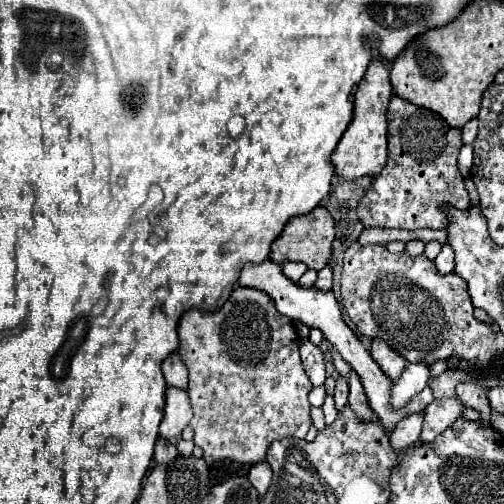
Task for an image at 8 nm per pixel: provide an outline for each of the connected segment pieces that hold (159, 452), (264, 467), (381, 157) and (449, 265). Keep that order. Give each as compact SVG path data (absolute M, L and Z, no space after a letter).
M158 438L156 442L156 450L154 450L154 462L156 464L168 464L176 458L176 446L172 442L166 442L162 438Z
M260 462L260 464L254 464L248 472L248 478L252 482L252 486L260 492L260 496L264 496L268 490L268 484L272 482L272 470L266 462Z
M380 58L372 60L354 94L352 122L332 154L332 164L336 166L336 174L344 176L346 180L356 180L360 176L378 176L380 170L386 166L386 136L388 136L386 110L392 94L394 92L390 86L386 62Z
M444 244L434 262L436 262L436 268L438 268L442 274L452 272L452 270L454 270L454 250L452 250L448 244Z

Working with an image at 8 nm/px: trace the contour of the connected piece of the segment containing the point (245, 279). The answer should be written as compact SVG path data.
M264 260L262 264L256 264L256 266L244 266L242 274L240 274L240 280L238 280L240 286L250 286L250 288L258 288L258 290L264 290L266 294L272 296L276 308L280 314L288 316L290 320L302 320L308 328L318 328L322 330L324 338L340 352L340 356L352 366L352 370L360 376L360 382L366 390L366 396L368 396L368 402L372 406L372 410L378 414L378 418L382 420L382 424L386 426L386 430L392 430L400 418L404 418L404 414L414 414L418 412L418 408L426 408L430 402L434 402L434 394L432 390L426 386L420 394L416 394L412 398L412 402L408 404L406 410L402 412L394 412L388 408L388 392L390 392L390 386L392 386L392 380L388 376L384 376L384 372L380 370L380 366L372 360L370 352L364 350L362 342L356 338L356 334L346 326L346 322L342 320L342 314L340 314L340 308L338 308L338 302L336 302L336 296L332 292L324 292L324 290L316 290L314 286L312 288L304 288L300 286L298 282L292 282L284 276L280 264L272 262L272 260Z

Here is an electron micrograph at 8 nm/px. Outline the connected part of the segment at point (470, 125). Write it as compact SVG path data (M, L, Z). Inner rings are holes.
M472 118L462 128L462 142L464 144L472 144L476 140L476 134L478 134L478 118Z

